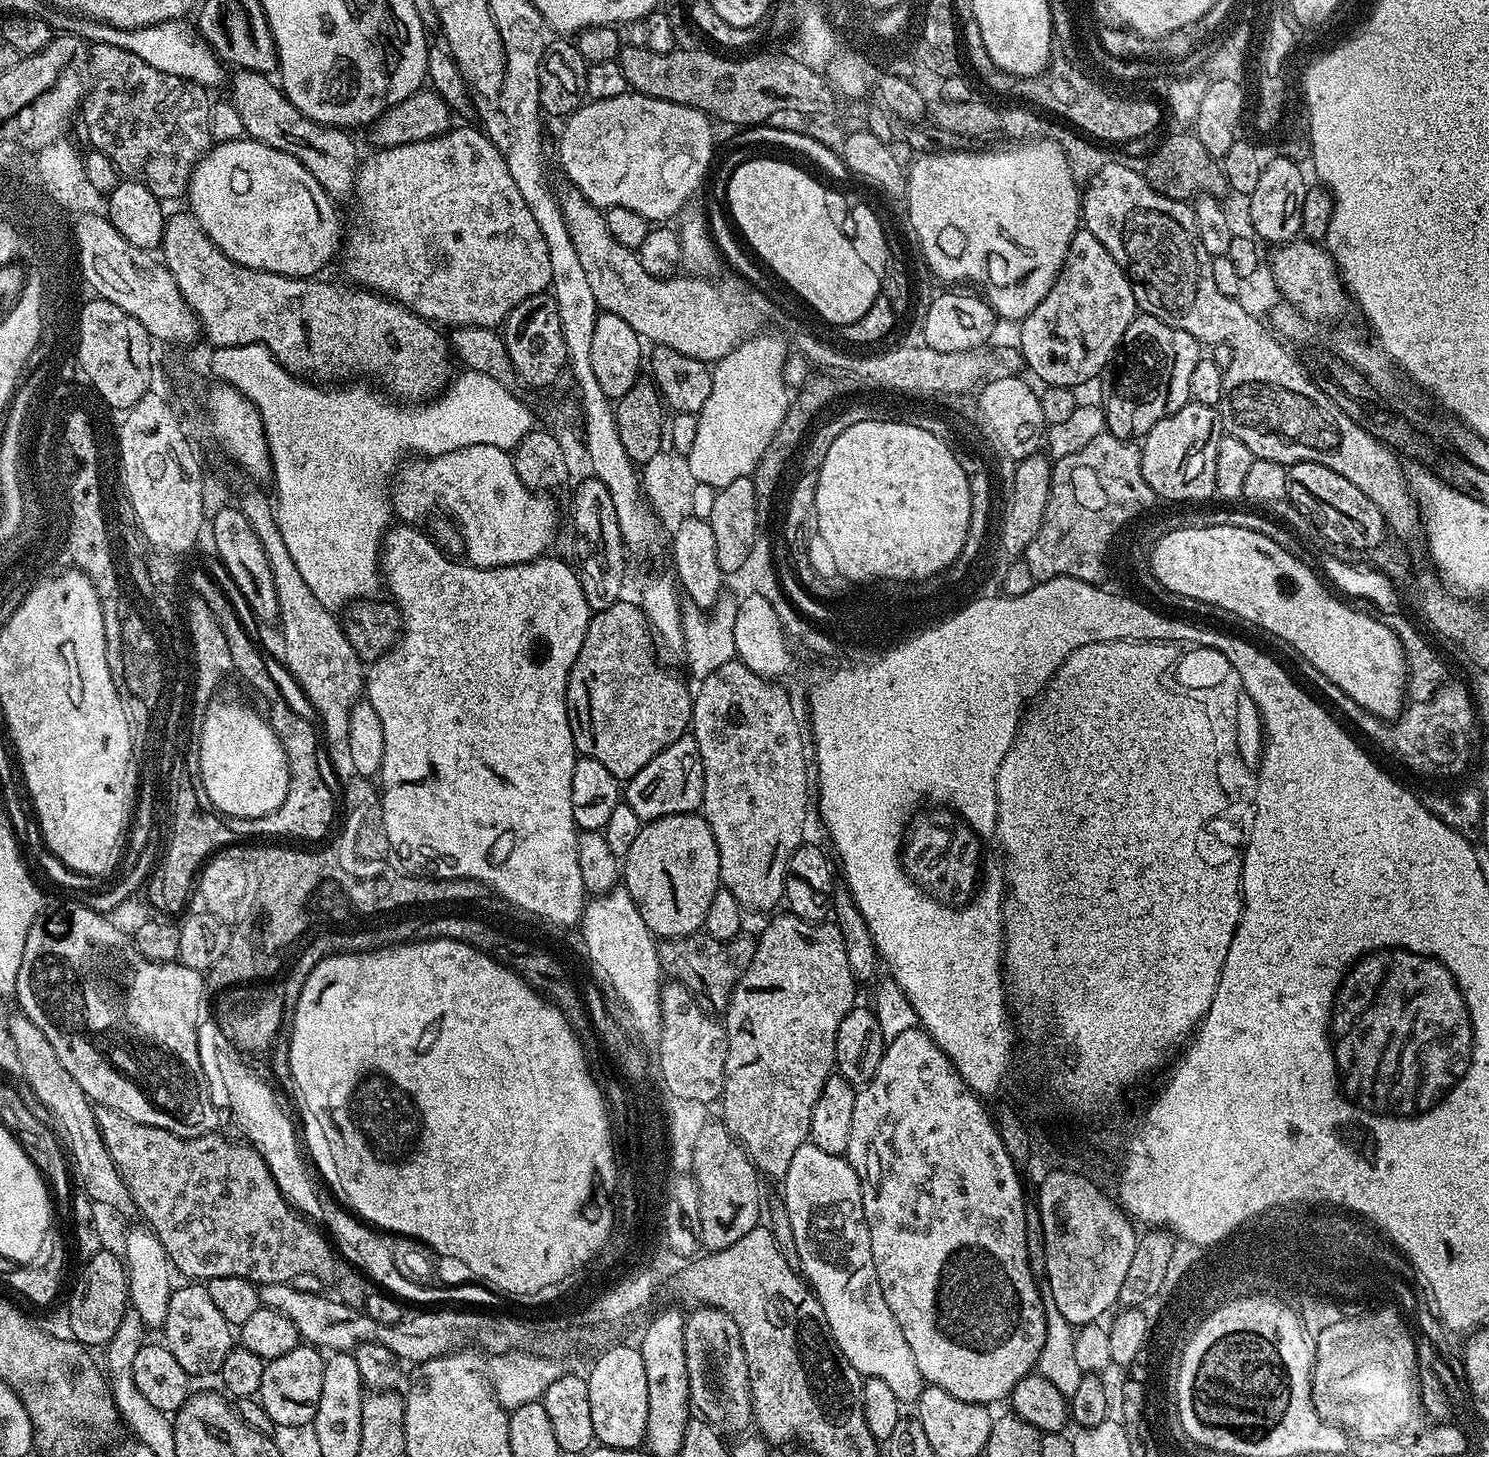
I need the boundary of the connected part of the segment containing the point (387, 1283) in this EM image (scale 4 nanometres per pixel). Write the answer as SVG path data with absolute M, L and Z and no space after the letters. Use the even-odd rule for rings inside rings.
M329 1215L326 1220L326 1225L328 1224L329 1228L327 1228L327 1231L334 1237L334 1244L338 1249L339 1255L347 1263L359 1268L373 1285L379 1286L385 1293L391 1294L393 1297L399 1298L404 1302L413 1300L414 1303L420 1304L416 1306L439 1305L440 1303L436 1296L460 1296L456 1303L457 1305L472 1306L469 1304L481 1304L484 1307L481 1309L495 1309L492 1307L496 1304L497 1293L488 1286L485 1287L483 1292L480 1292L482 1287L485 1286L484 1284L473 1284L469 1282L455 1286L429 1286L427 1284L415 1284L408 1278L402 1277L395 1266L393 1260L394 1248L387 1235L381 1234L373 1225L367 1222L355 1222L356 1224L351 1224L344 1216L331 1216ZM334 1235L336 1235L336 1240ZM387 1239L389 1240L389 1244Z

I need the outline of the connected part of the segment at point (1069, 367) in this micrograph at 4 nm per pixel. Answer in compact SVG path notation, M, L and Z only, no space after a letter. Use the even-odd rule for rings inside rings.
M1087 230L1076 231L1068 247L1064 265L1060 267L1060 272L1056 275L1054 286L1050 286L1050 294L1046 294L1046 298L1042 298L1042 302L1038 302L1038 306L1034 306L1034 310L1030 310L1030 314L1026 319L1019 321L1020 341L1018 341L1018 347L1024 358L1027 371L1032 371L1041 380L1041 385L1075 389L1076 384L1084 384L1087 380L1094 379L1107 364L1109 367L1110 361L1115 357L1116 349L1120 347L1121 338L1124 337L1130 322L1137 314L1138 309L1132 283L1128 281L1128 275L1124 273L1122 266L1118 266L1118 262L1114 262L1114 258L1110 258L1110 250L1106 250L1106 246L1102 246L1102 242L1098 242L1098 238L1094 238L1094 234L1090 234Z

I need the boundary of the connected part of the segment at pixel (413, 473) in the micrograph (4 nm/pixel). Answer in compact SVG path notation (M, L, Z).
M479 444L413 461L409 468L399 469L390 488L392 510L401 521L416 522L427 512L449 516L460 527L467 563L476 568L525 564L551 549L560 524L556 504L551 495L534 492L521 482L505 449Z

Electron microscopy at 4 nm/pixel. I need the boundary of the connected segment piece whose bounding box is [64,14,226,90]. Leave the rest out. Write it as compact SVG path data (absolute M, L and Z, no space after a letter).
M76 14L67 15L64 20L65 31L69 35L78 36L90 44L104 44L126 49L163 73L174 74L175 77L192 81L212 90L215 90L223 80L225 83L225 65L202 38L196 37L195 29L193 27L191 29L187 21L167 20L165 23L150 27L129 29L110 26L108 23Z

